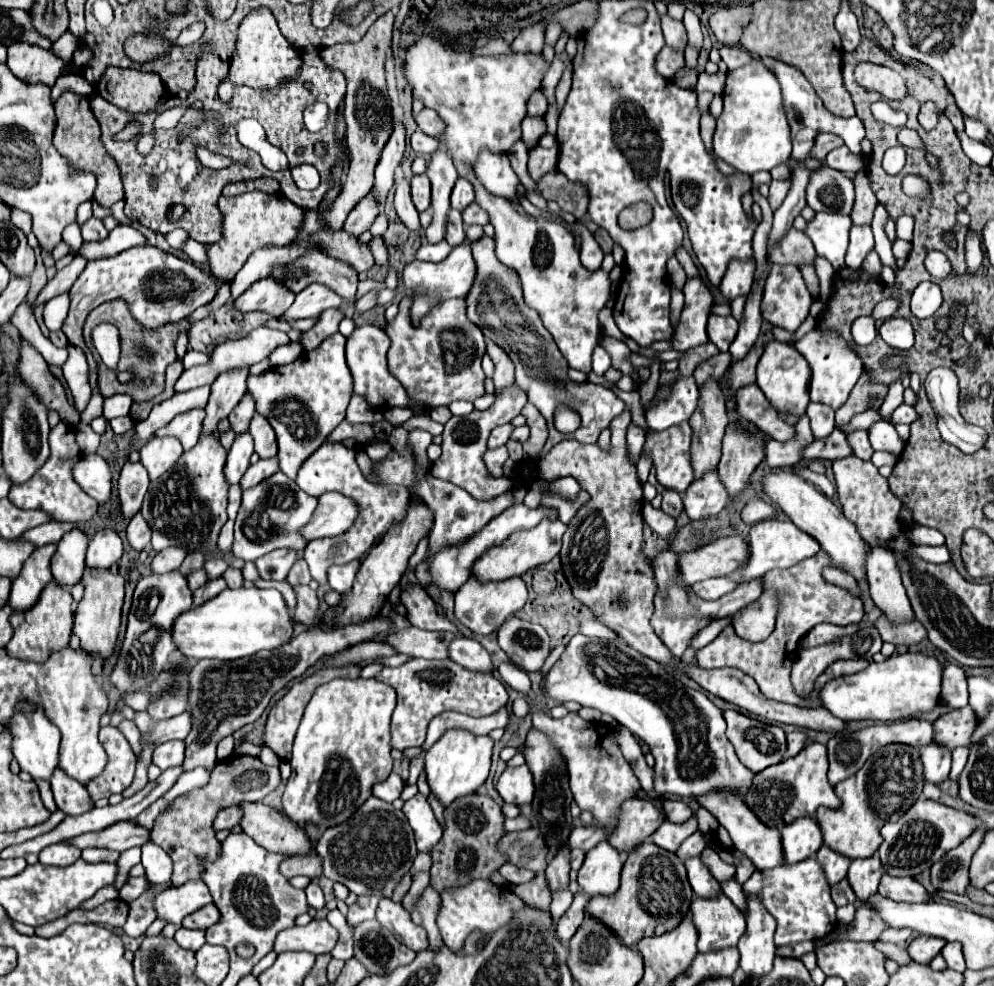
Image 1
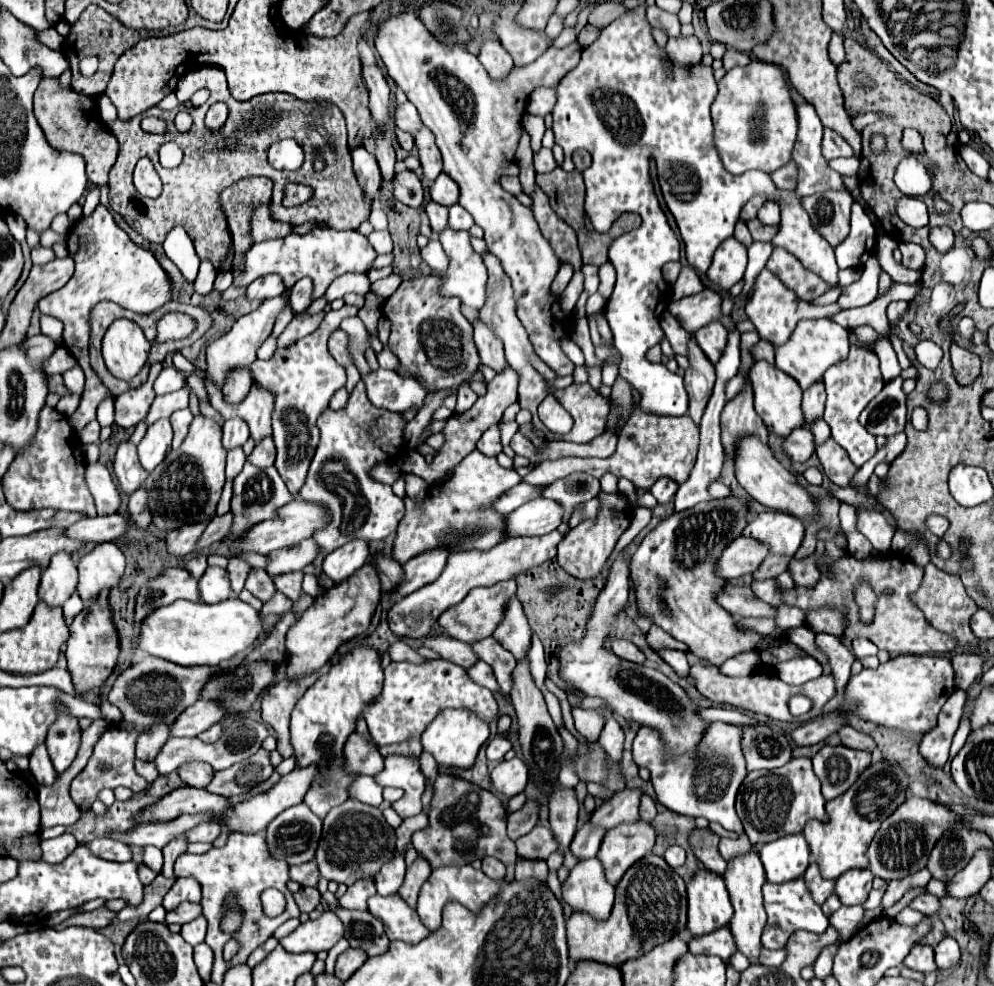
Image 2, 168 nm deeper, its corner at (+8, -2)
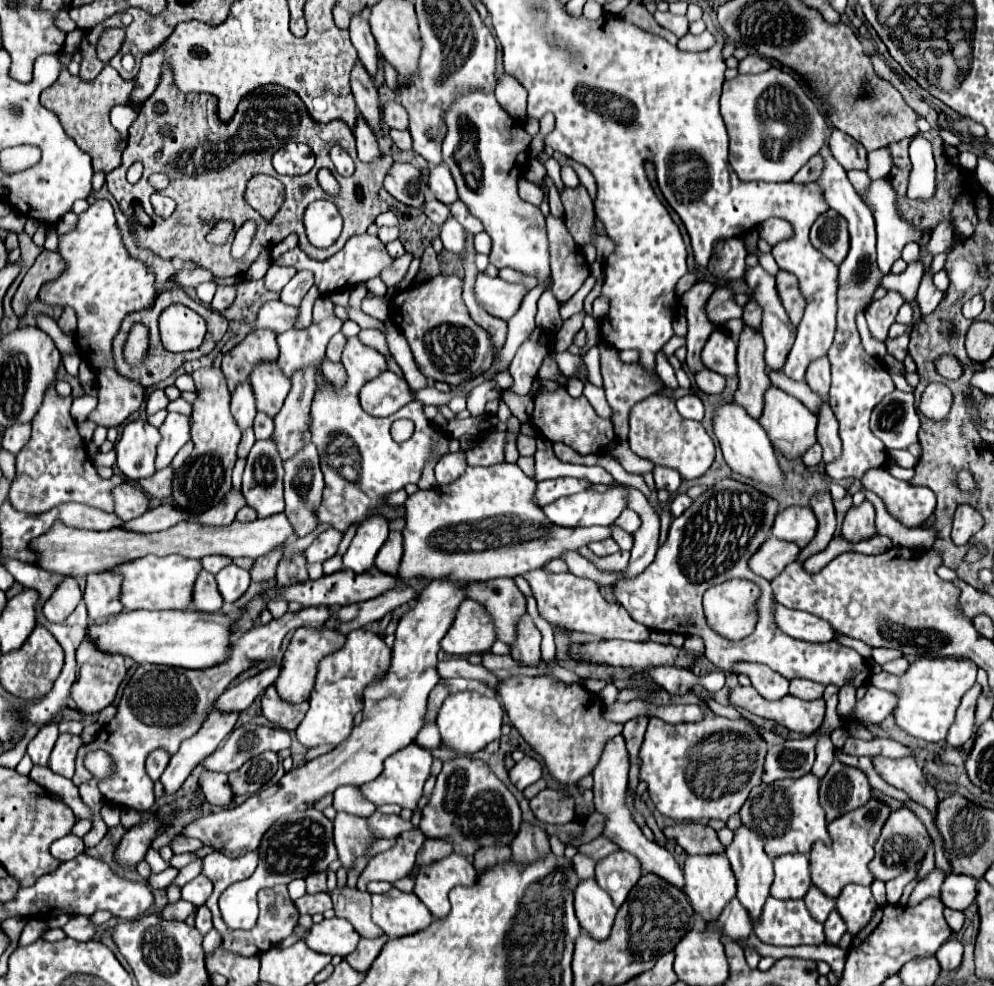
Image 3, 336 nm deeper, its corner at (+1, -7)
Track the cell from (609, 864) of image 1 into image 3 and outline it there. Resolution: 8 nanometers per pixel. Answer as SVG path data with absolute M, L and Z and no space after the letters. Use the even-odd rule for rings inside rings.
M587 878L575 888L575 914L583 930L595 940L605 940L611 932L617 908L611 896L597 886L595 878Z

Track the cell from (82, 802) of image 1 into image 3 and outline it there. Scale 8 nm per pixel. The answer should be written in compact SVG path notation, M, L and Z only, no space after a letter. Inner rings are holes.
M45 726L43 730L37 732L37 736L27 746L27 754L31 756L33 764L39 764L39 766L49 764L49 756L51 756L55 742L57 742L57 736L59 736L57 726Z

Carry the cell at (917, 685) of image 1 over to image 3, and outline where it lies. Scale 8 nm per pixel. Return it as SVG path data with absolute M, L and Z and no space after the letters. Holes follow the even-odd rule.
M917 658L909 664L907 672L901 676L893 676L889 672L879 672L871 676L871 684L881 690L889 690L897 696L897 706L893 710L895 724L907 734L927 740L941 742L947 736L949 726L953 724L955 710L963 698L963 694L975 684L977 666L971 660L959 658Z

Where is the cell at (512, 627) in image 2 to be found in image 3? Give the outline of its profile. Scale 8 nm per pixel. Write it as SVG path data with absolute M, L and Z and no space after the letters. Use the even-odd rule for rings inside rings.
M495 578L471 586L469 598L483 602L495 618L499 640L505 644L517 642L519 618L527 612L527 600L511 578Z

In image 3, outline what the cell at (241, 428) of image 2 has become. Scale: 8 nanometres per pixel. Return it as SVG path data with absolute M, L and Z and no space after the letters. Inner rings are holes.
M249 382L237 386L233 398L231 398L231 414L239 426L239 430L247 430L253 426L255 420L255 398L251 398L251 386Z

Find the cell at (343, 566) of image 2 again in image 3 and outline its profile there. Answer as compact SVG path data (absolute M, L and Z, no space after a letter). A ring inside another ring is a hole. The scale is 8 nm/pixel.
M375 518L375 522L367 522L367 526L359 526L355 538L351 540L349 550L343 556L343 568L353 570L357 574L367 572L379 548L387 540L389 534L389 522L383 522L383 518Z

